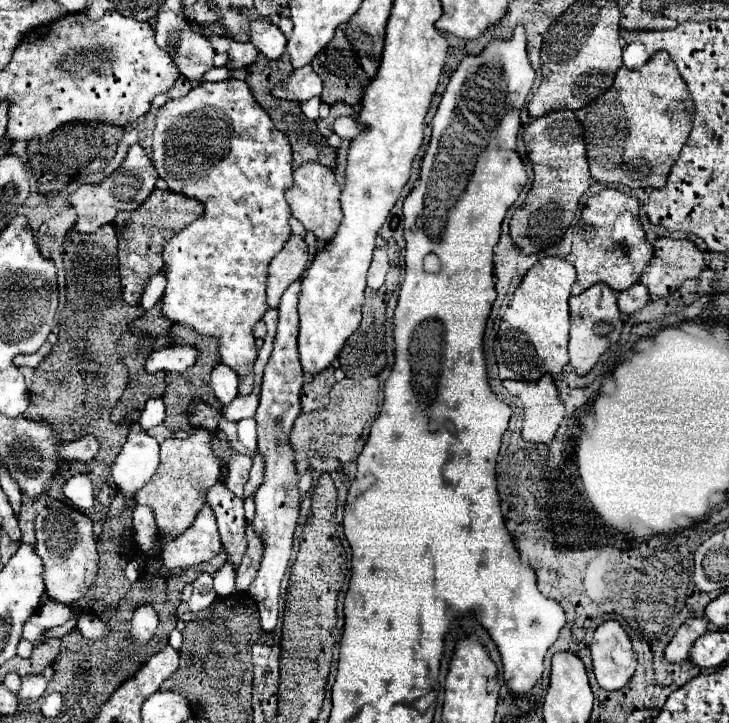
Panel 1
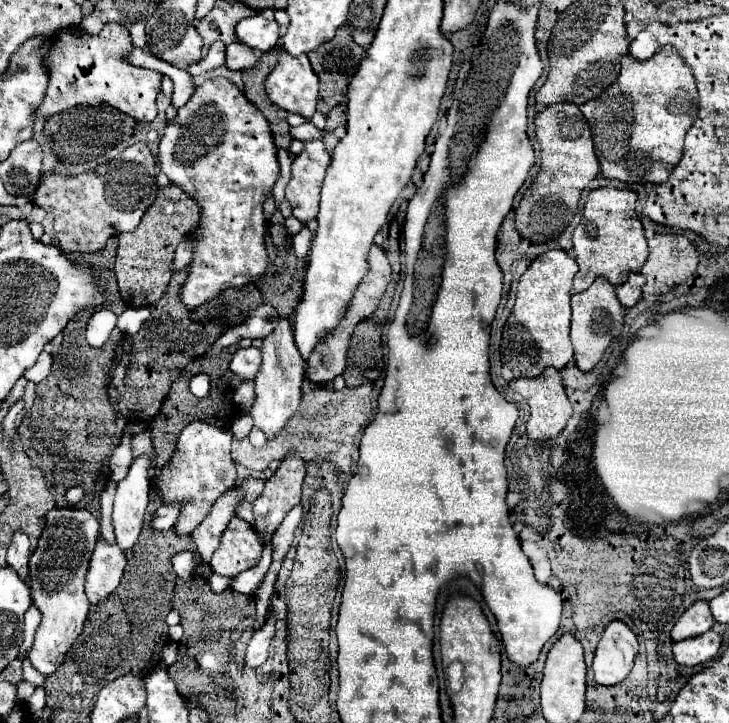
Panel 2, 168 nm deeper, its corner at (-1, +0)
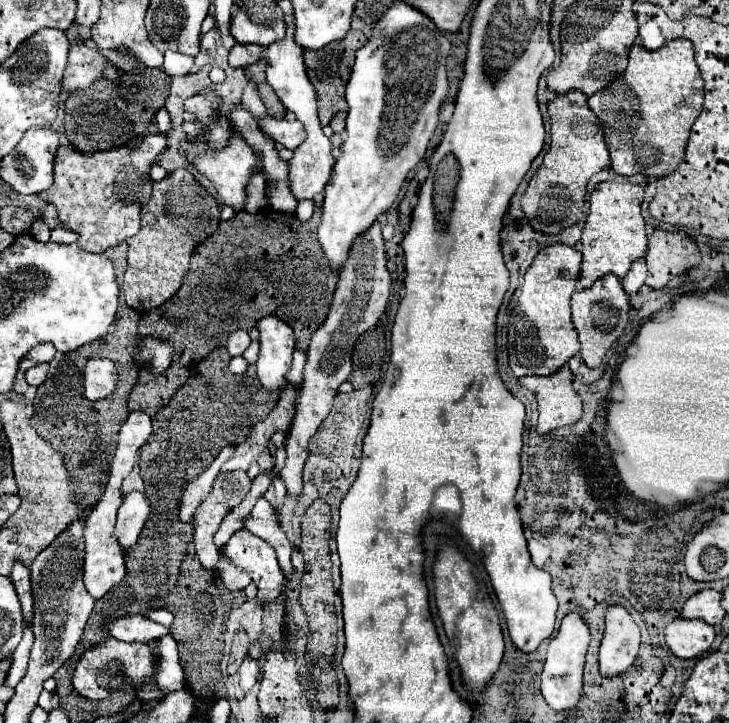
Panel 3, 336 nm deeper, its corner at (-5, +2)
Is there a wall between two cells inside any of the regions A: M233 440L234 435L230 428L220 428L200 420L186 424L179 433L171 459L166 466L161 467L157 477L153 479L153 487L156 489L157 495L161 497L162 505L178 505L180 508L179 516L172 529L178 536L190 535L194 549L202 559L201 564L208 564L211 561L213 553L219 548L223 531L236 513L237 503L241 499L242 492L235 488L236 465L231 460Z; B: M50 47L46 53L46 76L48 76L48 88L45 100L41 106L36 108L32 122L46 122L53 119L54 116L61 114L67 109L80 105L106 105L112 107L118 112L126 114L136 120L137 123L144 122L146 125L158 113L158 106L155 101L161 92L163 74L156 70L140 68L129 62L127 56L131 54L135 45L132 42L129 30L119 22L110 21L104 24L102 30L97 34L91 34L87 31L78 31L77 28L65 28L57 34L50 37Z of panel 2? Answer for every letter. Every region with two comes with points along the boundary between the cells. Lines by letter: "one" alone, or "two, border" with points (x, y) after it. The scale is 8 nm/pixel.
A: two, border (234, 488), (227, 489), (212, 503), (208, 513), (190, 534)
B: one

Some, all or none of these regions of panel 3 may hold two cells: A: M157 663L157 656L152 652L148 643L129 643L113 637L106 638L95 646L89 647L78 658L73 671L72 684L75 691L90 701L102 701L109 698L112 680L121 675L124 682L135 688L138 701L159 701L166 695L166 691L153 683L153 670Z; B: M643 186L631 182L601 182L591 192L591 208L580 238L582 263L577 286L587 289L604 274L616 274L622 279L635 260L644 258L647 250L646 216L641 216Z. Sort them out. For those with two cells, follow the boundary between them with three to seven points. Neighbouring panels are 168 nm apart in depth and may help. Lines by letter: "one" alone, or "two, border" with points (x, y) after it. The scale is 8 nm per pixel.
A: one
B: one

